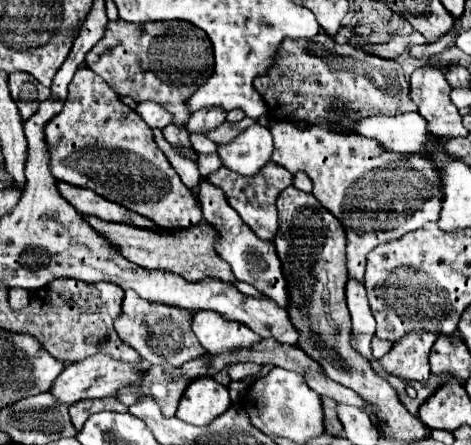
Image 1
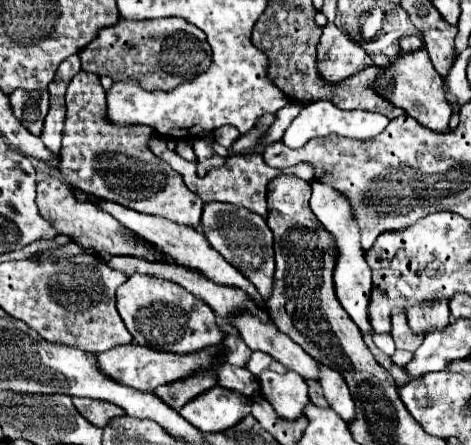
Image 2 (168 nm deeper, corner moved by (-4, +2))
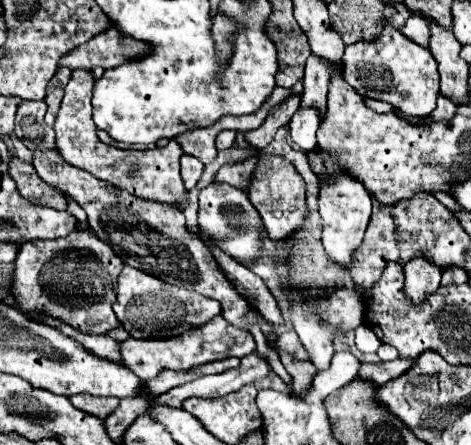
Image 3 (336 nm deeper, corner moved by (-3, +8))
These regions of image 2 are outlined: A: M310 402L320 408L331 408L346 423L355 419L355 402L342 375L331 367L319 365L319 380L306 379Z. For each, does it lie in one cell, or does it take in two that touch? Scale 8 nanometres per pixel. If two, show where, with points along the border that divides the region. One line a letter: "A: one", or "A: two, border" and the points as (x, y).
A: two, border (318, 381), (323, 396), (331, 407)

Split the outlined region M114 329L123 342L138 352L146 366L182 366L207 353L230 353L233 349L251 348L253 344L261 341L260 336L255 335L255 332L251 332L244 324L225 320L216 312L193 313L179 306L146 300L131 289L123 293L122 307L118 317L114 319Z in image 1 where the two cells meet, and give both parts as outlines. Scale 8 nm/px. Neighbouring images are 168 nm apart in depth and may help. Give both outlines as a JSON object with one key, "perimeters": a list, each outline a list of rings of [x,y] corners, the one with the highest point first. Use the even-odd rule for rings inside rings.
{"perimeters":[[[[127,289],[123,293],[119,315],[114,319],[114,329],[123,342],[138,352],[146,366],[159,364],[182,366],[190,360],[207,355],[206,349],[191,328],[192,320],[193,312],[190,310],[146,300],[134,290]]],[[[212,311],[193,313],[191,328],[207,353],[213,355],[230,353],[233,349],[251,348],[261,341],[260,336],[244,324],[225,320]]]]}

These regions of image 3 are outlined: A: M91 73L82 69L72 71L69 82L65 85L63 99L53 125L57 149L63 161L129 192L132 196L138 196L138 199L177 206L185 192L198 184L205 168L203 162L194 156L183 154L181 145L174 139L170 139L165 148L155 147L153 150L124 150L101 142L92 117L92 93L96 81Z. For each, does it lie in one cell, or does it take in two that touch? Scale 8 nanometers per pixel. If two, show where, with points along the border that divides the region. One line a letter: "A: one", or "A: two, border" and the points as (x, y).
A: two, border (183, 154), (179, 158), (179, 174), (185, 191)

